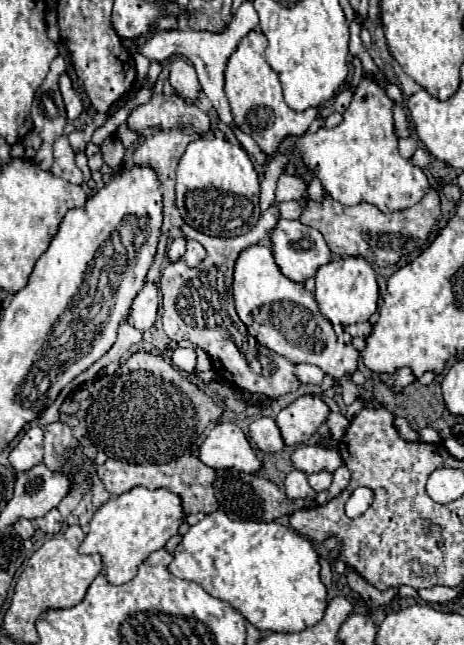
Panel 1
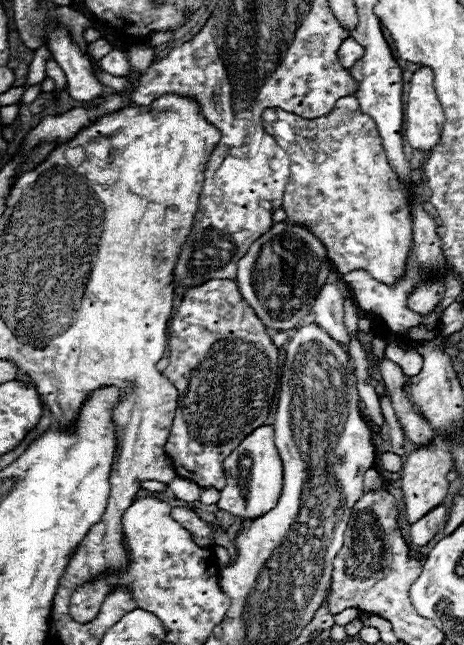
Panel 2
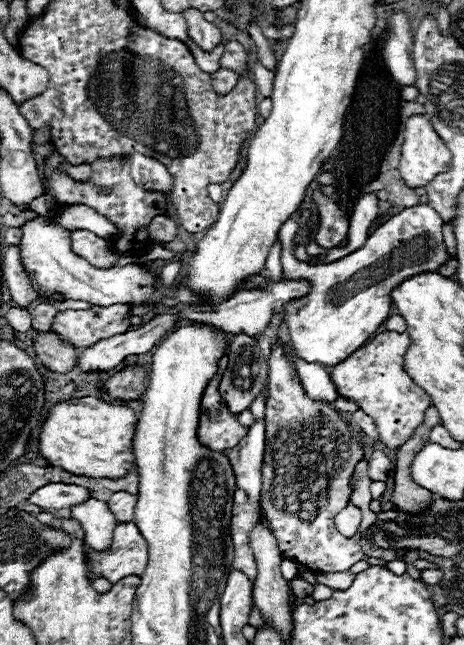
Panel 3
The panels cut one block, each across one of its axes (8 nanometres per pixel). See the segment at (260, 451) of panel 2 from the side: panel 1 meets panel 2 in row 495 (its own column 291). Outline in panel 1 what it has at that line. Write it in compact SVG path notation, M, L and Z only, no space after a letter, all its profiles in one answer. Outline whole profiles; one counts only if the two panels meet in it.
M278 220L278 224L270 232L270 240L272 240L272 254L276 260L276 266L286 278L294 282L306 282L308 278L314 278L316 270L332 260L332 254L324 244L322 234L314 228L300 224L298 220Z

